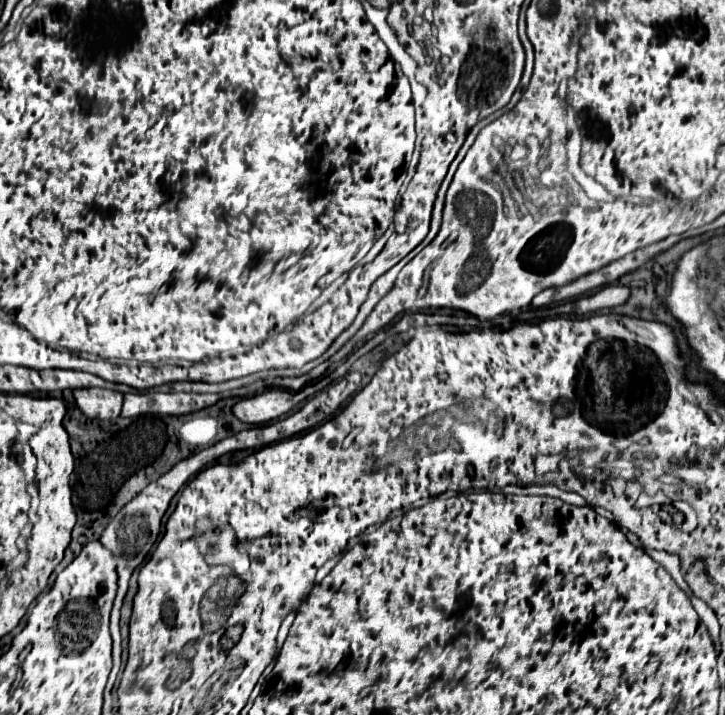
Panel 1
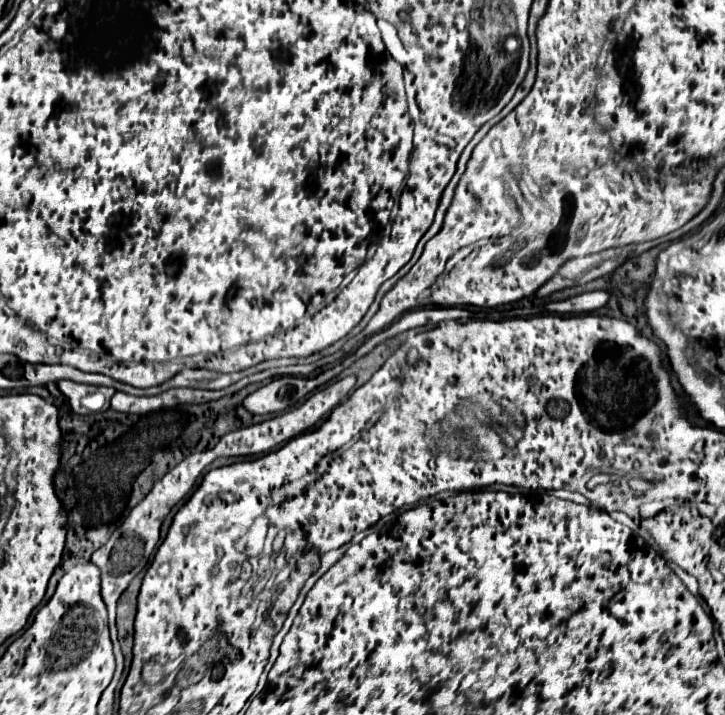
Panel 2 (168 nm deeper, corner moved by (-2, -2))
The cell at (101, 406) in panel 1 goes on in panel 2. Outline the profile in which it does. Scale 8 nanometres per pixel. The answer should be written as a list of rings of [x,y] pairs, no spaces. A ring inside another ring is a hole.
[[[62,379],[60,383],[58,383],[58,389],[68,397],[68,403],[70,403],[70,407],[72,407],[72,411],[74,413],[78,413],[78,407],[80,407],[80,399],[86,395],[86,393],[92,393],[92,391],[102,391],[104,395],[106,395],[106,399],[110,399],[112,397],[112,393],[116,391],[116,389],[112,389],[112,387],[94,387],[94,385],[82,385],[82,383],[74,383],[74,381],[66,381],[66,379]]]

